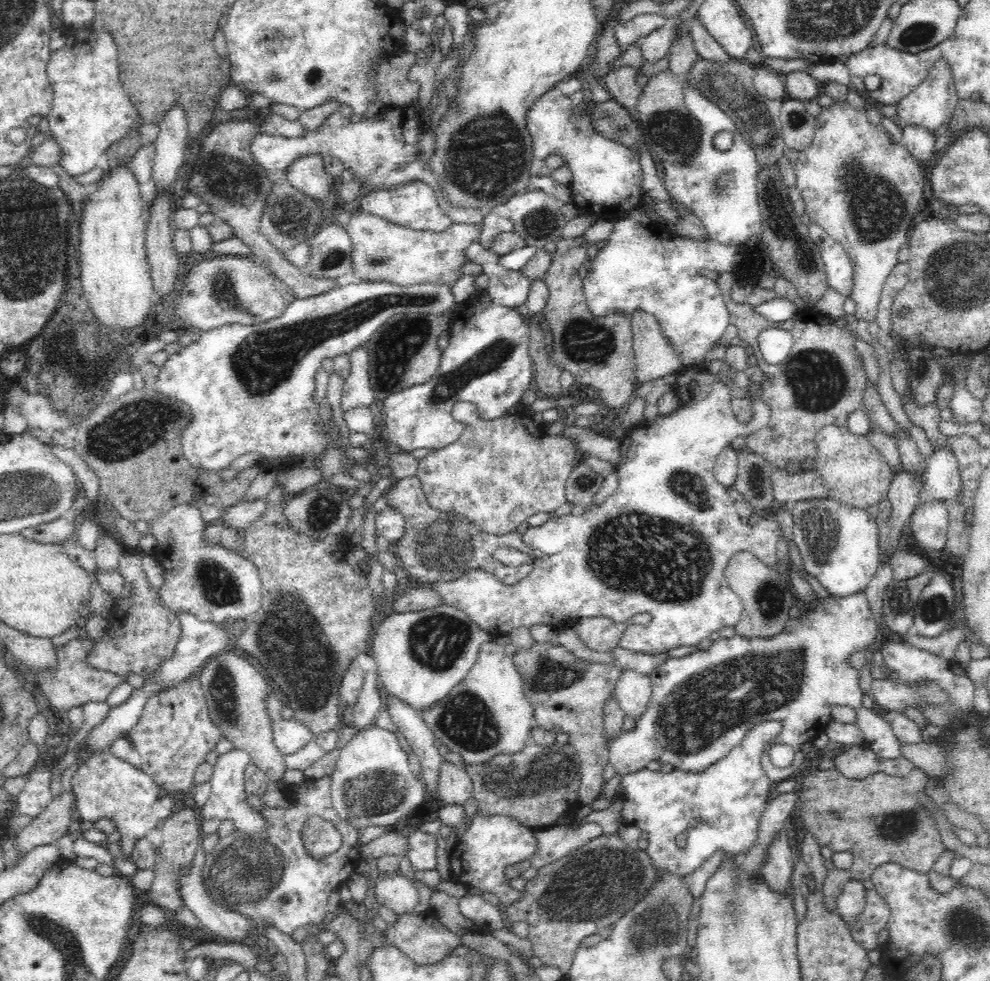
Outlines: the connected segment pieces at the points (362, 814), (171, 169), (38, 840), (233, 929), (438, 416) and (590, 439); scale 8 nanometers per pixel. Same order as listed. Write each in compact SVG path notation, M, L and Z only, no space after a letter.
M376 724L355 732L346 744L340 745L336 770L331 777L331 802L339 819L356 830L370 826L390 829L401 826L406 818L419 812L426 802L426 786L420 776L415 776L410 770L408 756L398 743L395 732L382 729Z
M175 107L159 122L159 133L155 140L155 159L152 178L162 194L175 182L176 174L184 164L188 152L188 119L182 107Z
M73 792L54 797L42 815L32 819L24 831L16 834L14 838L21 852L15 857L15 862L36 846L56 843L71 833L71 827L75 827L72 817L73 810L77 807L76 800L77 797Z
M200 845L198 846L198 850L196 850L195 864L192 864L190 868L186 868L186 870L182 870L182 874L180 874L182 897L184 897L184 901L186 901L186 908L198 918L200 925L202 925L206 931L219 936L221 940L233 943L245 943L246 938L253 936L250 934L252 933L253 920L216 904L216 901L209 896L208 892L205 892L203 880L201 880L201 866L205 860L206 852L202 850L202 845Z
M479 292L459 306L449 326L450 344L441 353L441 364L437 374L426 383L411 386L396 394L391 394L380 405L382 420L386 420L386 435L400 450L411 453L427 448L430 451L449 446L460 434L461 425L453 417L456 403L472 403L477 406L479 417L496 420L516 406L525 390L533 382L534 361L529 353L531 329L530 321L522 318L517 308L504 307L485 292Z
M567 420L561 436L576 440L585 456L607 460L617 472L617 464L620 463L621 439L608 436L606 433L596 432L592 427L578 427Z

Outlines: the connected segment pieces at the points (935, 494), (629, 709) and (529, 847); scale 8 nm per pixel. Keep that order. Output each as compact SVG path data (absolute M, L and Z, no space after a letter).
M934 449L934 453L927 457L927 472L923 476L930 497L948 504L956 502L961 489L960 471L956 455L948 449Z
M624 669L623 676L616 683L613 696L626 717L637 720L649 703L651 690L652 685L647 674Z
M475 814L462 842L450 854L449 874L452 880L478 893L482 891L494 893L499 898L501 907L522 900L524 890L510 887L510 880L504 877L504 868L525 860L530 861L536 854L538 841L534 837L534 831L533 828L526 827L516 820L515 816Z

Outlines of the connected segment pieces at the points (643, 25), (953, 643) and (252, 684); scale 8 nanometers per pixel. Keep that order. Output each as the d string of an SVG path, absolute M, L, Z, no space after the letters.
M655 13L638 14L628 22L616 24L613 27L614 34L618 44L625 49L639 38L648 36L653 30L664 26L666 20L667 18Z
M960 626L944 631L942 634L932 638L926 638L925 636L910 632L900 633L899 635L900 640L905 640L906 643L919 647L920 650L927 650L952 662L958 644L964 641L965 638L963 629Z
M229 648L217 655L210 655L198 673L201 675L201 685L208 701L209 716L216 724L221 738L226 738L236 748L247 752L253 763L265 772L270 782L282 781L287 768L283 754L273 742L272 721L267 715L270 687L267 677L259 670L258 665Z

